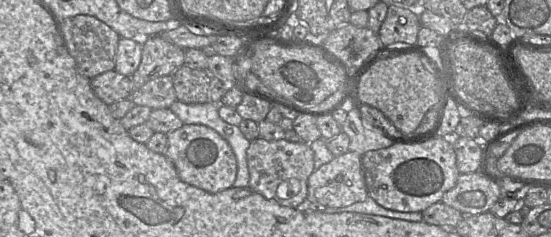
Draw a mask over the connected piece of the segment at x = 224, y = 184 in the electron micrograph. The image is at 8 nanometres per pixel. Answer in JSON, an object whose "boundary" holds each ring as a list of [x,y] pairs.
{"boundary":[[[184,124],[169,132],[164,155],[172,162],[178,177],[188,185],[214,194],[234,187],[237,160],[228,142],[215,130],[200,124]]]}

